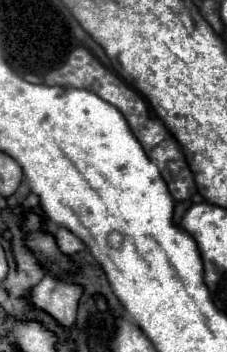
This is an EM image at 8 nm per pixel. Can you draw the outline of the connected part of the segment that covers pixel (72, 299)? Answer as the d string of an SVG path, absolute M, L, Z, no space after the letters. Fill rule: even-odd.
M44 275L44 279L24 295L24 299L32 307L42 309L50 317L54 317L58 325L74 327L80 295L82 295L80 285L74 285L66 279L58 279L52 275Z

